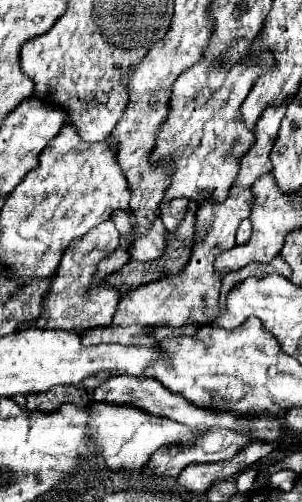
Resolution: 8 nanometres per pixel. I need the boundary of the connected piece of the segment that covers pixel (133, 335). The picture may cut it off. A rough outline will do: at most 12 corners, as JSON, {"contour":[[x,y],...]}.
{"contour":[[268,108],[224,202],[198,208],[192,258],[122,298],[96,344],[154,346],[156,326],[210,324],[216,256],[236,246],[284,108]]}

